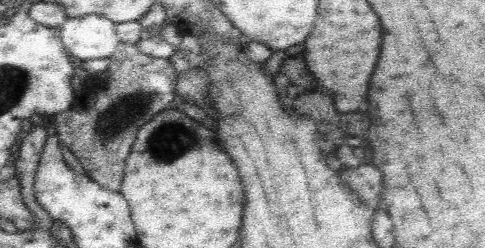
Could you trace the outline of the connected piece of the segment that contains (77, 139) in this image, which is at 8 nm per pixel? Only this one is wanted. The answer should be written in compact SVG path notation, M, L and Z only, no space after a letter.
M120 42L109 60L105 76L75 96L65 112L53 116L53 122L60 142L79 159L84 173L103 188L117 192L139 127L173 105L178 74L169 59L144 54L136 44Z

